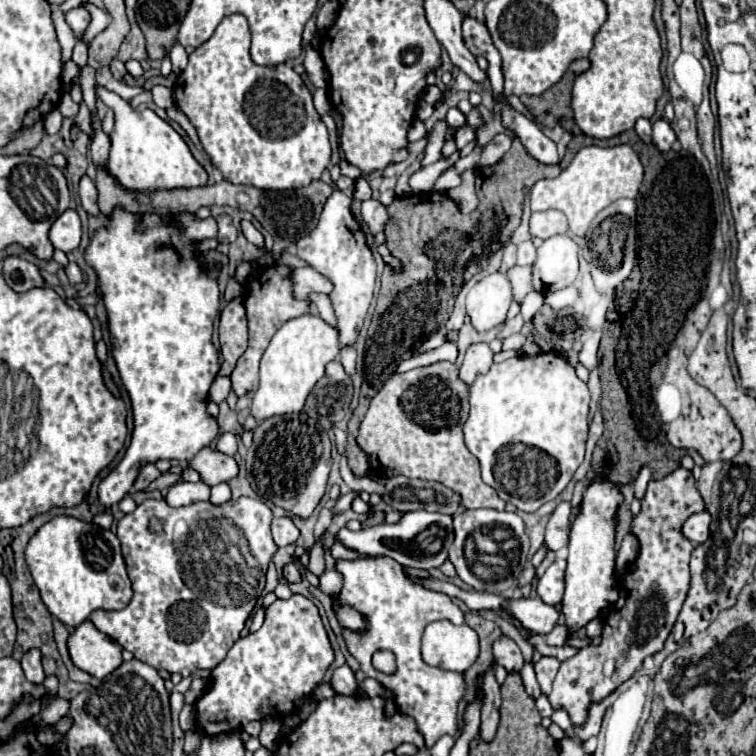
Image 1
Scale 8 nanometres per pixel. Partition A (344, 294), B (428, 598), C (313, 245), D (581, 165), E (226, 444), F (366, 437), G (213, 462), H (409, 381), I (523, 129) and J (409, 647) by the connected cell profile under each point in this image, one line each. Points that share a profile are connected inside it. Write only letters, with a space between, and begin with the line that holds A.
A C
B J
D
E
F H
G
I

